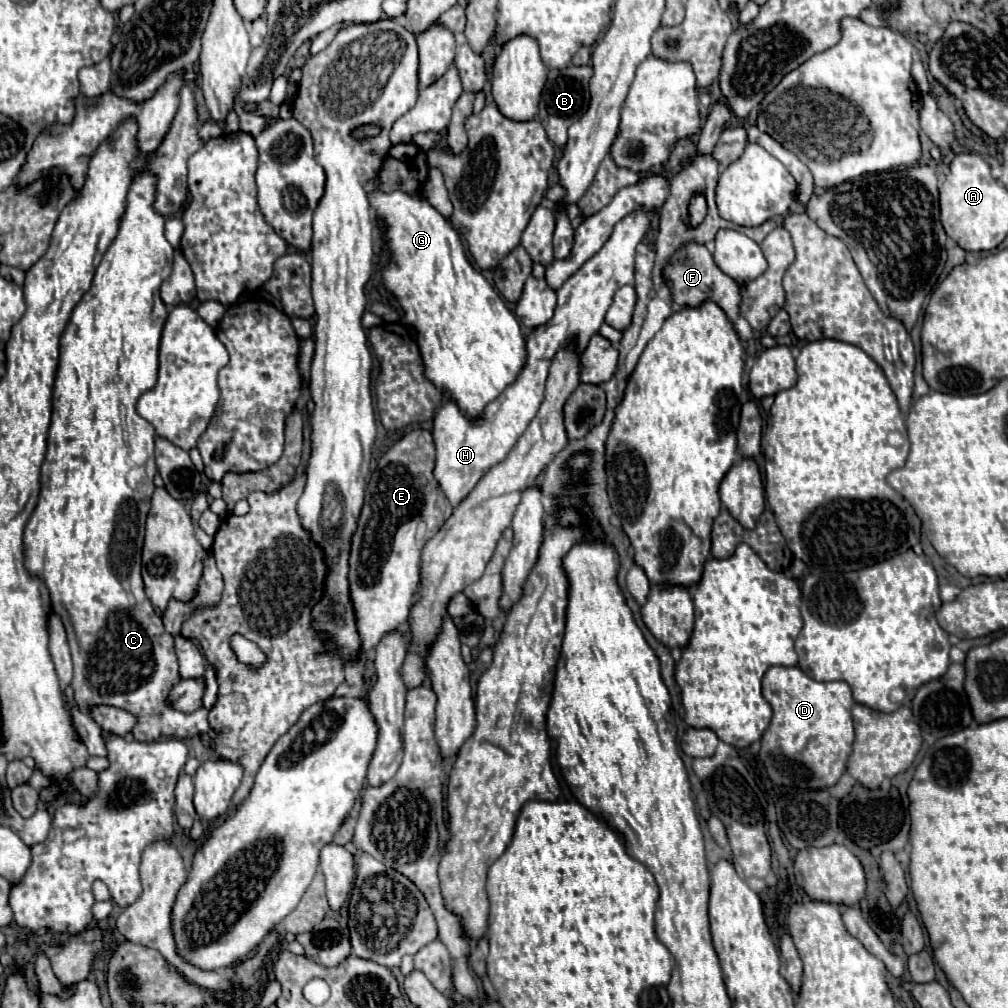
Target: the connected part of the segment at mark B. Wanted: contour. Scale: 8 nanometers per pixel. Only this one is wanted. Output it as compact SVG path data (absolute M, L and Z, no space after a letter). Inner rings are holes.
M568 66L562 70L548 70L548 80L542 90L542 100L540 100L540 112L538 118L544 124L546 136L556 144L564 146L568 140L568 128L570 124L578 122L580 116L588 110L588 100L590 100L590 90L588 82L592 78L592 66Z

